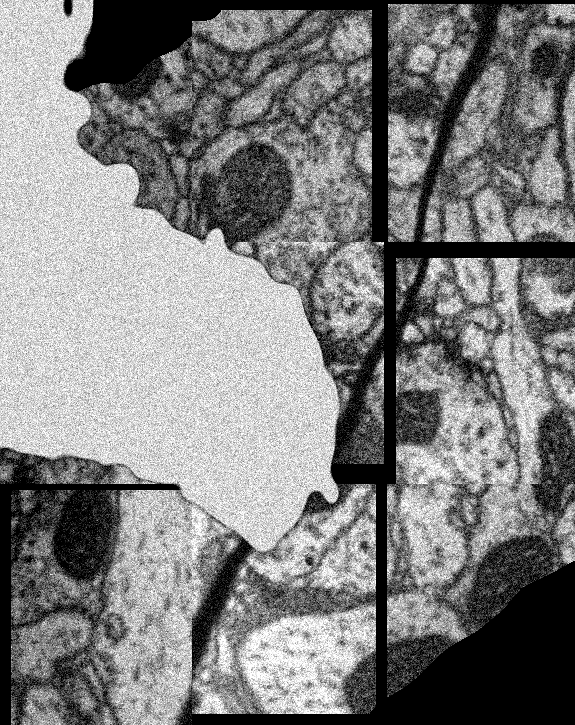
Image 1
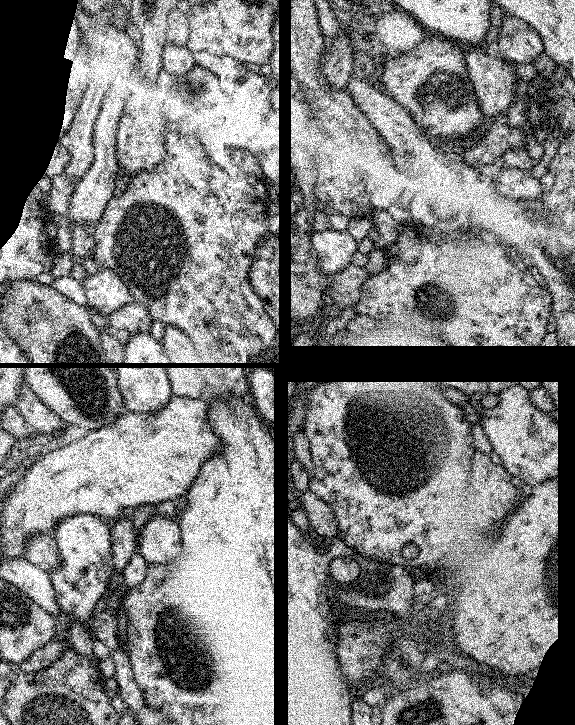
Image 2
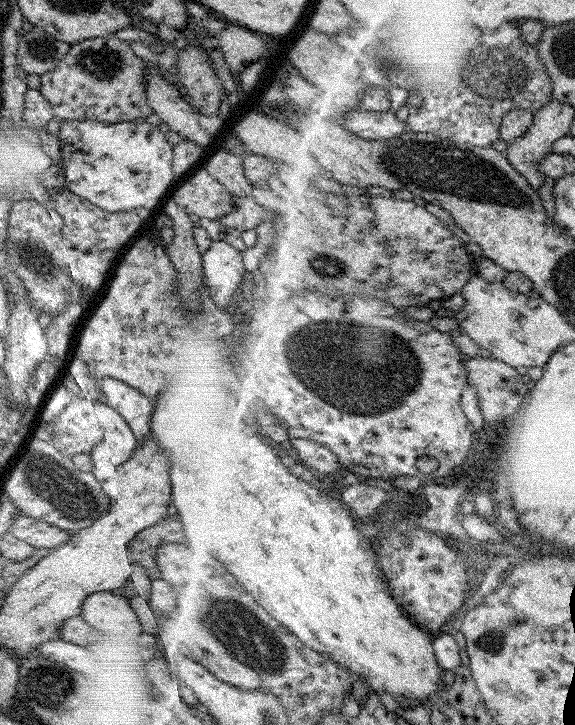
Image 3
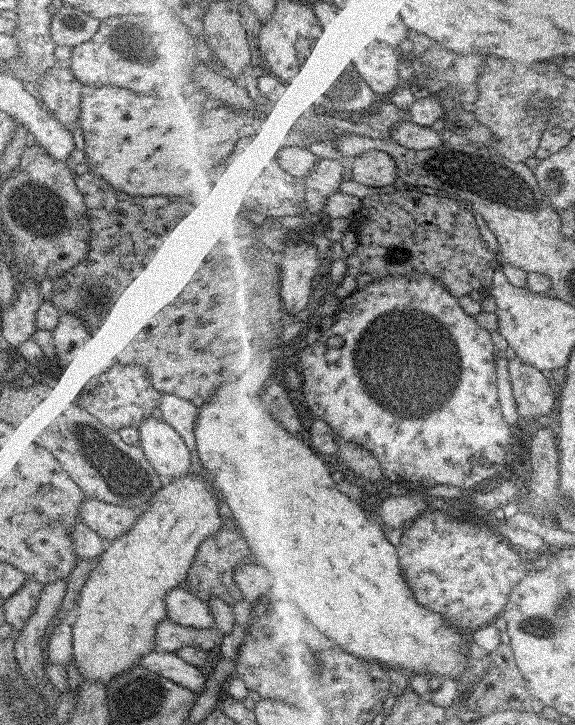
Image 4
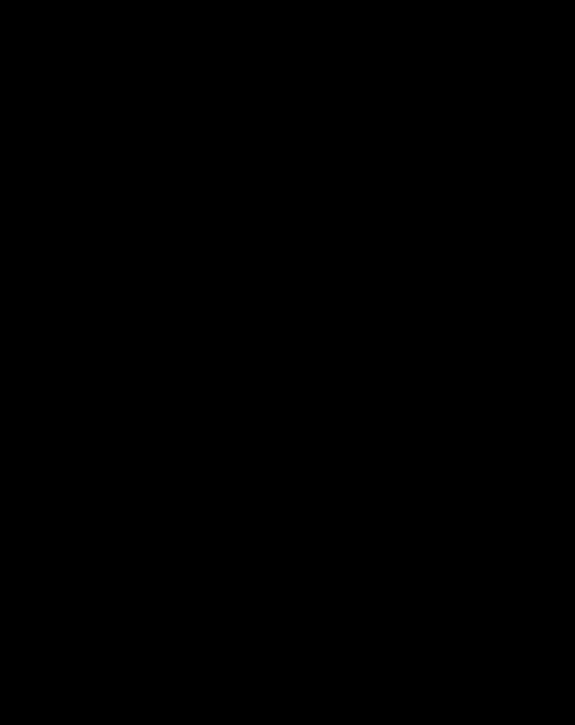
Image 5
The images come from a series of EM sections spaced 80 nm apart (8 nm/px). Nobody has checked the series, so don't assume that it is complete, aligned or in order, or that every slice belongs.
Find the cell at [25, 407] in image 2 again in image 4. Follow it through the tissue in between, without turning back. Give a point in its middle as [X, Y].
[110, 521]

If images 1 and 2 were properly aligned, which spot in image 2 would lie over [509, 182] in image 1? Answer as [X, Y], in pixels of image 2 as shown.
[365, 61]

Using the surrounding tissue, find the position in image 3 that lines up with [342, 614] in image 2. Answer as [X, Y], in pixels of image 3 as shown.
[390, 548]

